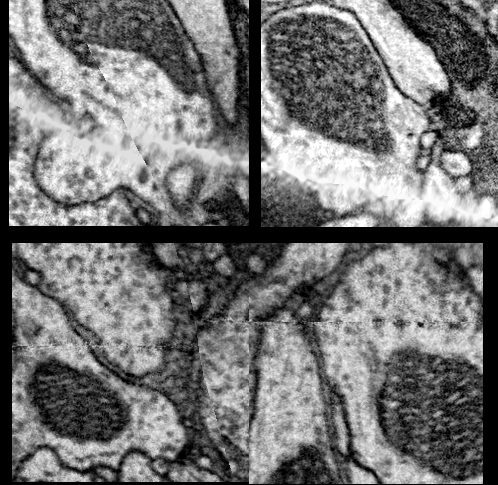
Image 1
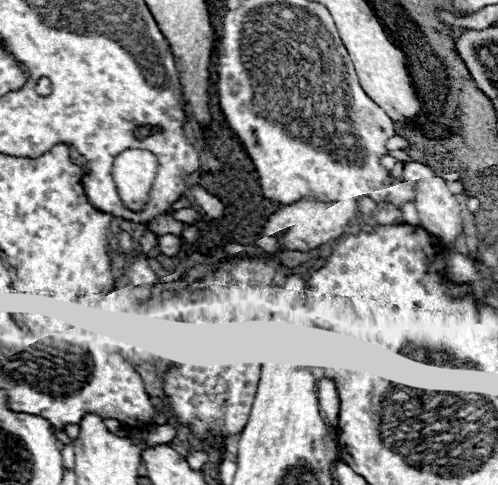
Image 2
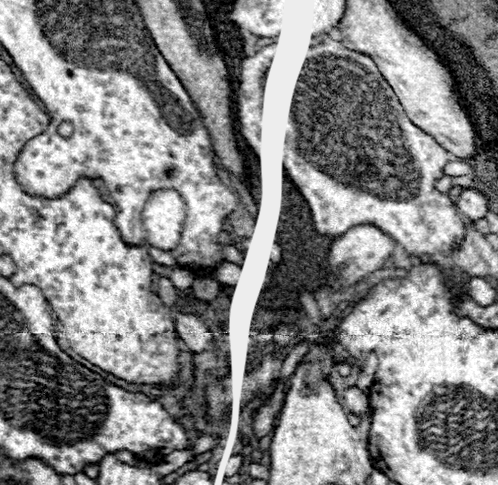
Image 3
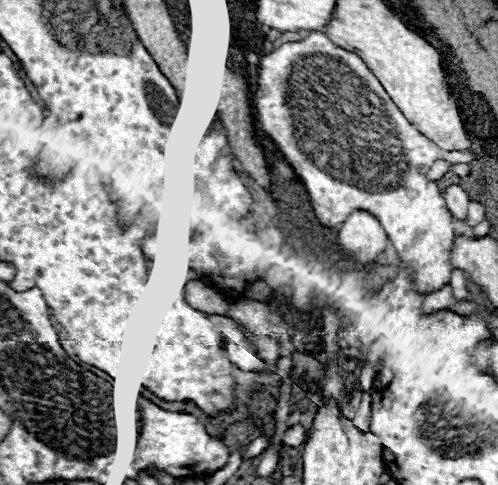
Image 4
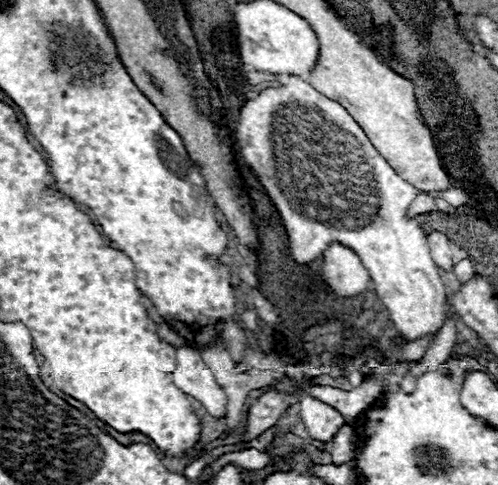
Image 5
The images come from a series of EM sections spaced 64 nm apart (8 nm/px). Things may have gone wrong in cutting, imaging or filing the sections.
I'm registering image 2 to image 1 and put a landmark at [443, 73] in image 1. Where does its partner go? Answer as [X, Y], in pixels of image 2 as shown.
[407, 85]

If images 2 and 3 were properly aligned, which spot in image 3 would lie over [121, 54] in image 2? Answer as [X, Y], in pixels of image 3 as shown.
[140, 94]

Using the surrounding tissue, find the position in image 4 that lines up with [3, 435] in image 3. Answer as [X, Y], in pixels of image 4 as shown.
[27, 445]

